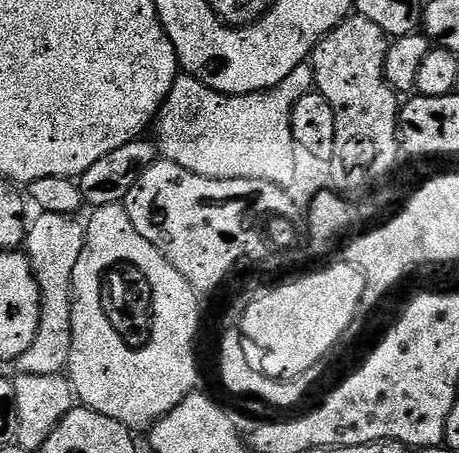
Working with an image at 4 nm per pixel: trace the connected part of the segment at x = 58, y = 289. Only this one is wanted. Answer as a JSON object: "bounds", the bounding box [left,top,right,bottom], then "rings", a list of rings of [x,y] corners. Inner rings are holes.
{"bounds":[18,213,85,374],"rings":[[[37,213],[36,223],[26,230],[26,253],[40,284],[40,323],[34,344],[18,359],[20,374],[60,374],[70,360],[72,338],[72,277],[85,244],[85,223],[66,214]]]}

